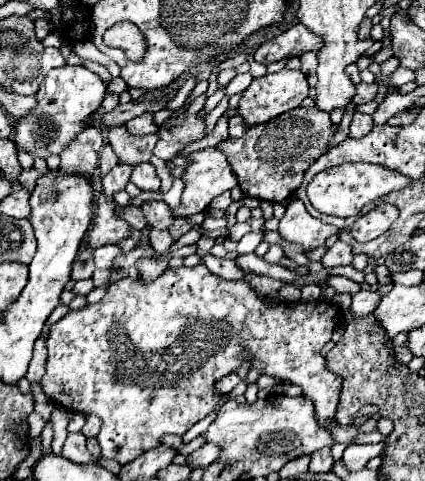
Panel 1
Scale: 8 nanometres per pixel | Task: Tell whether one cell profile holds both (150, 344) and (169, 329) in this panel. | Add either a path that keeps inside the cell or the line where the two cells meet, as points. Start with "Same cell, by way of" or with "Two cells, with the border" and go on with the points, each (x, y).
Same cell, by way of (161, 337)

